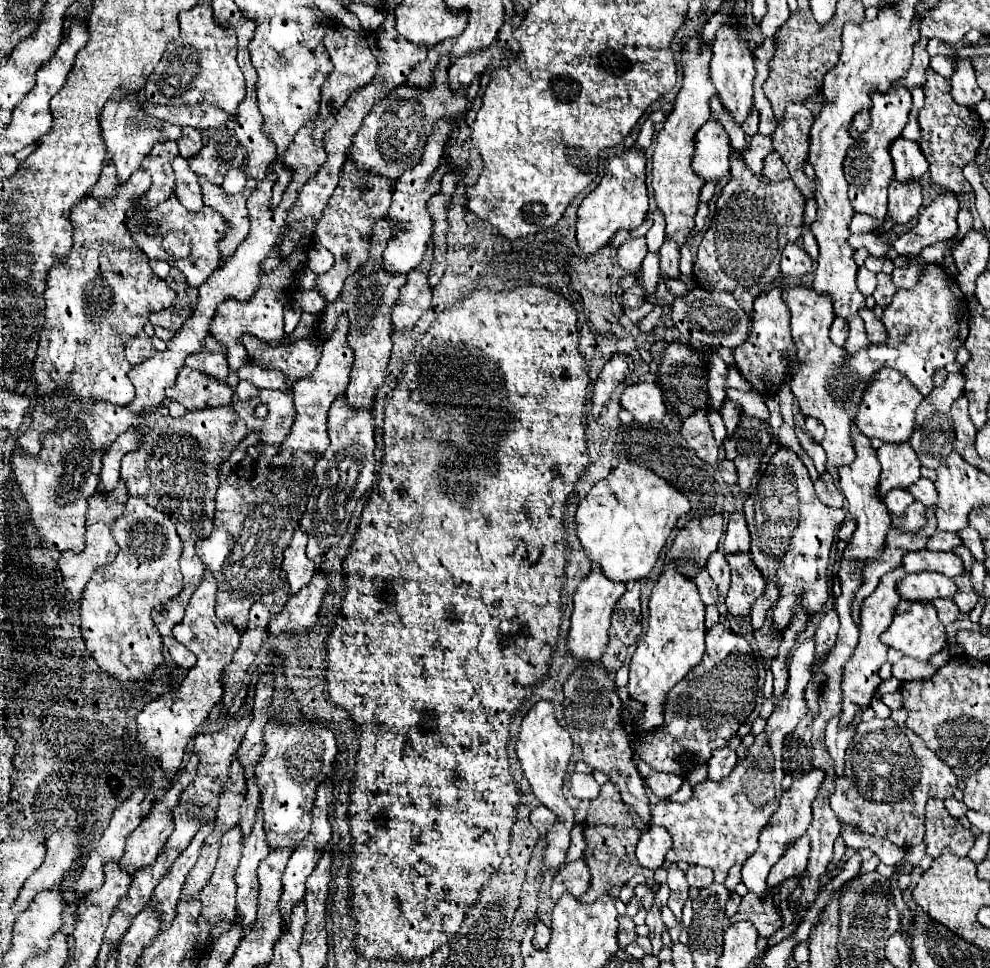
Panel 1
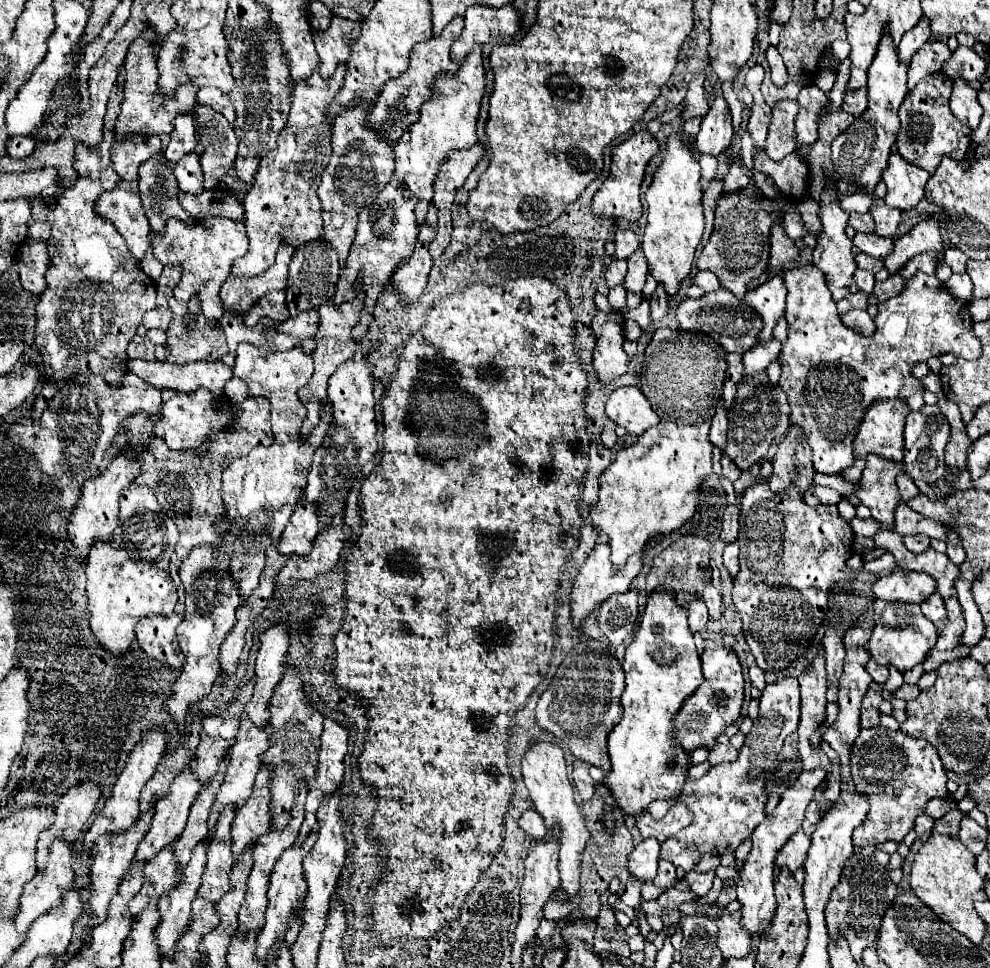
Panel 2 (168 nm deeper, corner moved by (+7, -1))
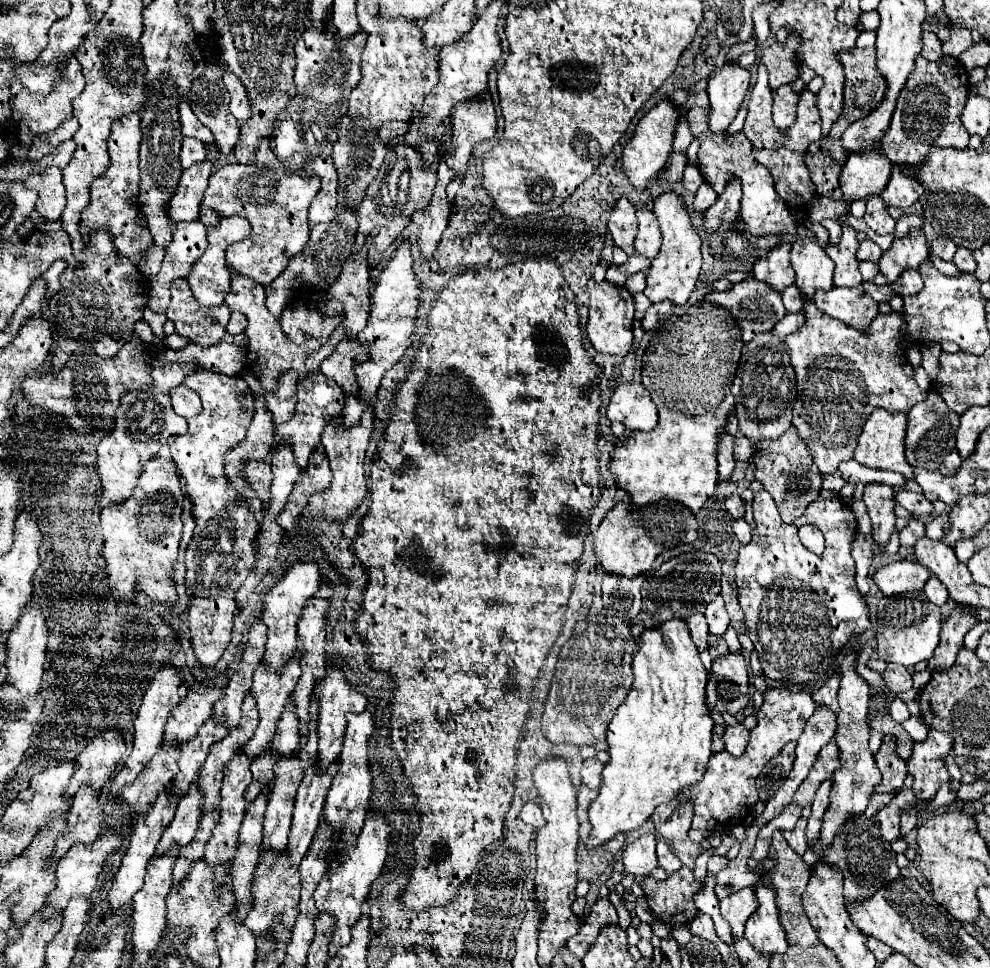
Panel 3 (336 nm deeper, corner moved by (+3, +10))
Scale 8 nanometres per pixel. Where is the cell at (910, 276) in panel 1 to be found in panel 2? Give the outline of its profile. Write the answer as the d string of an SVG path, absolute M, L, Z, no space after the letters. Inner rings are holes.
M921 253L921 255L913 257L911 263L907 263L907 267L905 267L903 271L899 271L899 275L901 275L905 281L909 281L911 275L915 275L915 271L923 271L923 273L931 273L931 275L935 275L935 263L937 263L935 257L937 257L937 255Z

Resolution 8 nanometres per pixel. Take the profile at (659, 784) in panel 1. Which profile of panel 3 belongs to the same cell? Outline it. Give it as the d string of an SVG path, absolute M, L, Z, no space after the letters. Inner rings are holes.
M667 620L661 628L643 632L637 644L639 650L633 658L635 680L631 692L617 708L617 714L613 716L607 730L611 758L603 770L603 788L599 790L599 796L589 804L591 832L585 848L597 848L619 832L637 830L659 804L677 798L685 788L699 782L711 758L713 718L705 702L707 670L699 660L699 652L687 632L687 624L683 620Z

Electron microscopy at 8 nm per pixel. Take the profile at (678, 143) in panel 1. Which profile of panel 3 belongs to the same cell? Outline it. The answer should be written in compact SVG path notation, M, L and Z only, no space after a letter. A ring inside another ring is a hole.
M661 194L655 198L653 212L659 220L663 242L661 250L651 262L651 268L647 270L647 288L645 296L651 302L663 302L671 300L675 306L683 306L691 292L695 290L699 272L701 272L701 236L697 228L691 224L691 216L685 210L685 202L677 194Z

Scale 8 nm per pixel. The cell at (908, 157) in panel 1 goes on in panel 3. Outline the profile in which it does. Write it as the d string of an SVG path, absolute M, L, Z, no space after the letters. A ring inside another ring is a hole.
M893 166L891 180L889 180L887 188L881 192L881 200L887 206L909 208L923 194L923 186L915 178L909 178L909 176L903 174L903 170L907 170L907 168L909 166Z

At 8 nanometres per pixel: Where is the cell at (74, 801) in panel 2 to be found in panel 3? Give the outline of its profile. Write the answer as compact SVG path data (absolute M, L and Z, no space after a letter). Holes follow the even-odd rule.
M107 728L99 736L91 738L85 750L75 758L77 768L67 792L73 797L81 784L91 784L97 792L105 786L111 774L119 766L119 758L125 756L125 738L117 728Z

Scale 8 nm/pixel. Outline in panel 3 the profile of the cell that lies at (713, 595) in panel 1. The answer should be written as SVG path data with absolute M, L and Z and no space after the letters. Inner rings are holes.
M693 614L687 618L687 626L689 626L689 634L697 646L699 652L707 650L709 648L709 640L707 640L707 622L705 622L705 616L703 614Z

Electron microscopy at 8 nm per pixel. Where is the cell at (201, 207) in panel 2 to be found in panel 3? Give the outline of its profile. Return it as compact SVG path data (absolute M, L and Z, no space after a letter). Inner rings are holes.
M269 138L259 142L257 158L253 164L225 164L217 168L203 196L203 204L217 210L221 216L239 214L249 220L251 234L227 248L227 266L233 274L253 278L267 286L289 264L289 260L303 250L309 240L309 204L319 192L317 176L303 176L299 172L285 172L283 164L275 158Z

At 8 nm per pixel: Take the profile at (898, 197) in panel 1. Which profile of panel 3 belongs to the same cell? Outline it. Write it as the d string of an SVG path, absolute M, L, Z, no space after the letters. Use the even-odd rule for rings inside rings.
M869 196L867 198L867 212L865 212L865 222L871 230L877 234L893 234L895 232L895 220L889 216L887 206L879 196Z

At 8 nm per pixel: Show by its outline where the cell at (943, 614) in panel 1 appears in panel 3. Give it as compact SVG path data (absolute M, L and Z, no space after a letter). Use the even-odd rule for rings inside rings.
M931 576L923 588L923 592L927 594L927 598L937 604L937 606L943 606L947 600L949 600L949 594L947 594L947 588L943 588L941 580L937 576Z

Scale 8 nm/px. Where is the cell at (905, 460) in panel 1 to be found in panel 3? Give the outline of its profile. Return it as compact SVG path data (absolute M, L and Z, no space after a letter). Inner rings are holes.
M869 484L865 486L863 502L867 506L867 514L871 518L871 538L875 544L885 546L889 542L891 532L895 530L895 498L893 498L893 488L891 486L881 486L881 484Z

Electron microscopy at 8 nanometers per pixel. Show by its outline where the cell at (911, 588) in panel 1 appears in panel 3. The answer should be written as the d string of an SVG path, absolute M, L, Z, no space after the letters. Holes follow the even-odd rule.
M901 560L879 568L873 574L875 584L885 596L897 596L909 590L921 590L931 572L915 560Z

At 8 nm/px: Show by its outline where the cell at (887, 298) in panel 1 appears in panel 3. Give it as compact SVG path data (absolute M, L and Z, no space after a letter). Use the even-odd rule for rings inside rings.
M907 270L903 272L903 276L893 284L893 290L899 294L899 296L913 296L913 294L919 294L923 288L923 280L921 280L921 274L917 270Z

